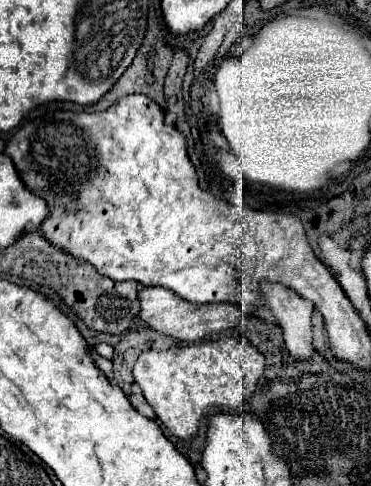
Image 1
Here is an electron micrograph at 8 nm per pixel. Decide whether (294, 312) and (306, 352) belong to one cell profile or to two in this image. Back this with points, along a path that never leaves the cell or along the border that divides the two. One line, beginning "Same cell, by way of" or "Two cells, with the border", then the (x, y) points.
Same cell, by way of (294, 333)

